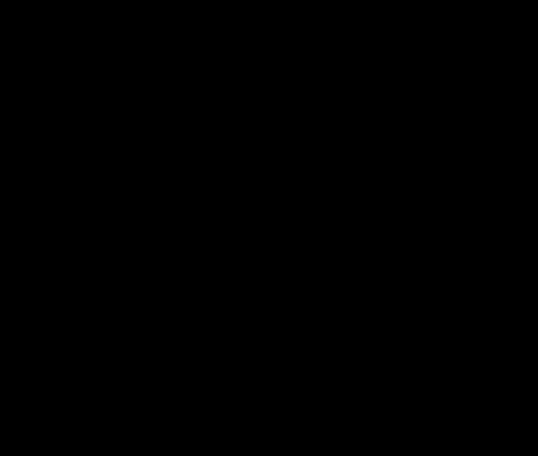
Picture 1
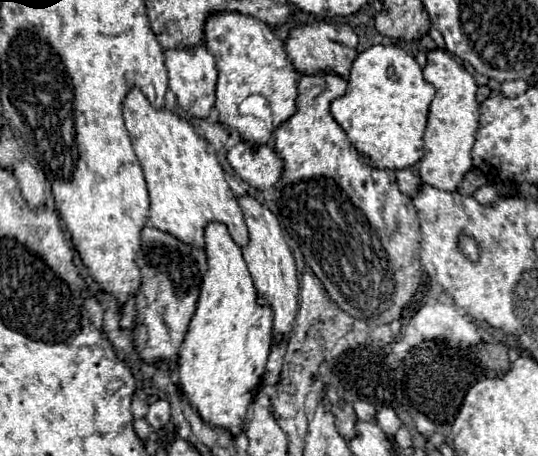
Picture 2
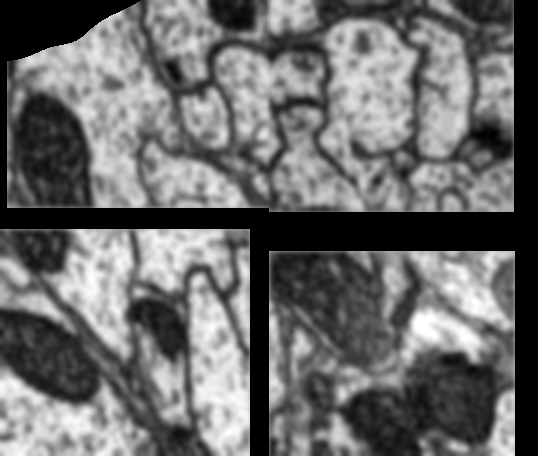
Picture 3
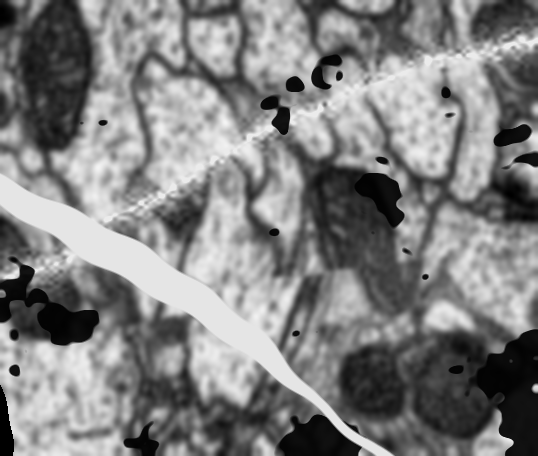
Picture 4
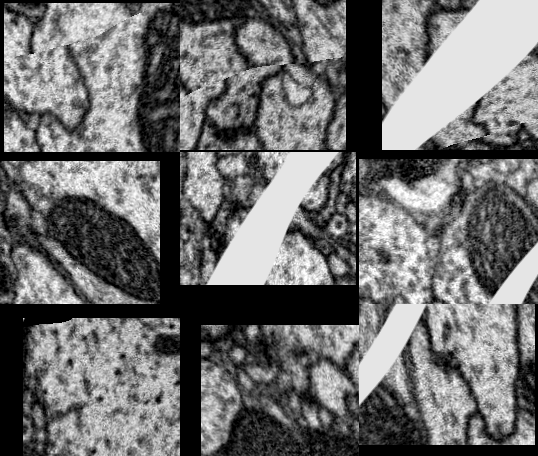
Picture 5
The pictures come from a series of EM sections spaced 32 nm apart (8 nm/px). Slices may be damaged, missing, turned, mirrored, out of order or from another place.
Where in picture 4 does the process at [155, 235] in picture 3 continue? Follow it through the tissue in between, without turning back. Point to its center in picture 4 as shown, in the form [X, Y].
[192, 130]

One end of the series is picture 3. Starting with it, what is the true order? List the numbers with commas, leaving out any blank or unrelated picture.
3, 2, 5, 4

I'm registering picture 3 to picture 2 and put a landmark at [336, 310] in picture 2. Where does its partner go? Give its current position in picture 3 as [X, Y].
[331, 356]

